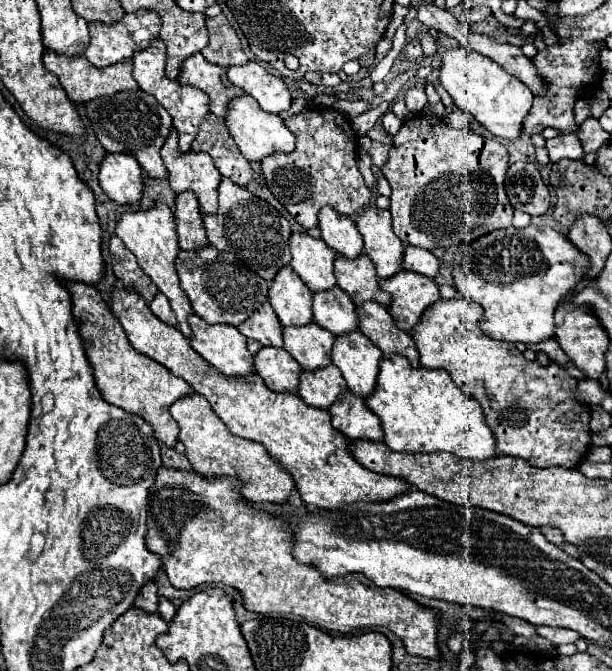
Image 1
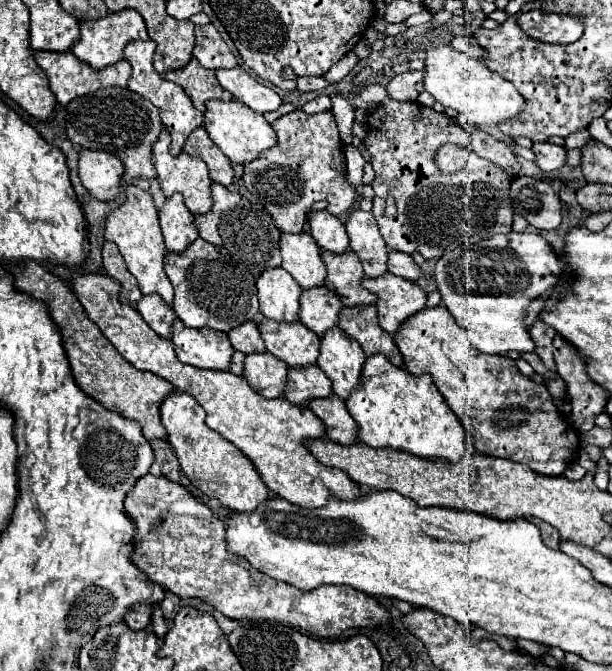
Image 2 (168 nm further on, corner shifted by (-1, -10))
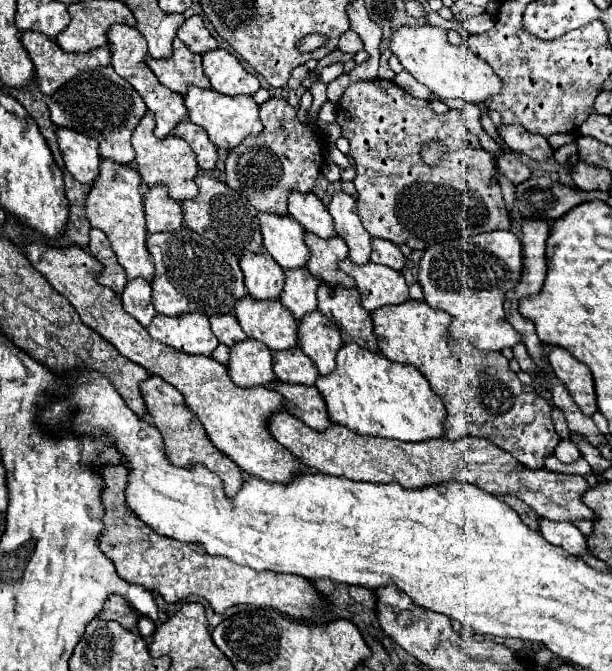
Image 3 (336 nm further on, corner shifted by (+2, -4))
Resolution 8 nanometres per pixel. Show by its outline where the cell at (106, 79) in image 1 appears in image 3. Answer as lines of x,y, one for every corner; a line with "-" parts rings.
24,32
20,40
26,46
26,50
36,66
36,82
44,94
54,94
60,86
64,86
68,80
76,78
80,72
112,64
110,48
94,48
92,52
86,52
86,54
70,54
70,52
64,52
52,38
42,36
40,32
28,32
28,34

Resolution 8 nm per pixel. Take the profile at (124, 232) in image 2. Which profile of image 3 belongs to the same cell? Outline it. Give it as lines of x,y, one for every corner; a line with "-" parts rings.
102,160
100,176
94,182
88,198
86,198
86,216
92,228
102,230
112,244
112,250
118,256
120,266
124,268
128,280
144,278
148,282
154,280
154,262
146,248
146,218
144,218
144,186
140,174
128,166
114,164
112,160

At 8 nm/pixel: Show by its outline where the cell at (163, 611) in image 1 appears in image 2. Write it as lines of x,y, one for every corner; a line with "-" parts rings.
153,608
153,614
151,614
151,630
153,634
157,634
159,638
163,638
167,634
167,624
163,620
163,612
161,608

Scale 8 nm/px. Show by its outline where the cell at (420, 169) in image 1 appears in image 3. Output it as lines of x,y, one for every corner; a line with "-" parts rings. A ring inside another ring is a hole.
372,80
372,82
354,82
348,86
348,90
344,92
342,100
338,102
338,124
342,126
344,130
344,136
350,140
350,156
354,158
356,162
356,168
358,168
358,174
354,178
354,186
358,190
358,214
362,218
362,224
364,228
374,236
374,238
384,238
384,240
390,240
394,244
406,244
410,246
412,250
426,250
430,248
430,244
436,244
436,242
444,242
444,240
450,240
450,238
456,238
456,236
476,236
476,234
482,234
482,232
492,232
492,230
510,230
512,224
510,224
510,216
508,216
508,210
504,206
504,200
502,200
502,192
500,192
500,184
498,184
498,170
496,170
496,162
494,162
494,156
484,150
478,142
478,138
466,130
466,126
462,124
462,120
454,114
454,112
446,112
446,114
436,114
430,106
430,100
420,100
420,98
414,98
410,94
406,94
406,90
402,90
400,86
396,86
394,82
390,80
-
428,140
442,140
446,142
446,146
450,148
450,154
442,160
442,164
438,166
428,166
424,164
424,160
420,158
420,144
428,142

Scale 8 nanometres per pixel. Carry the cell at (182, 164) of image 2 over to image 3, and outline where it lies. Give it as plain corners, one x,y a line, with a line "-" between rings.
146,112
146,116
140,120
138,128
132,134
132,146
136,150
136,164
138,172
142,176
142,182
148,186
166,184
168,192
174,200
184,202
198,196
198,186
194,184
194,178
198,174
198,162
194,156
194,150
178,136
168,136
164,140
158,140
154,136
154,114

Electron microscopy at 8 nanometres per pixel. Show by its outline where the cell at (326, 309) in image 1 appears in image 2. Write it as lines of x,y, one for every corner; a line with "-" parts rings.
315,286
301,292
299,320
313,330
315,334
325,334
329,328
337,326
339,310
343,308
341,300
327,286

